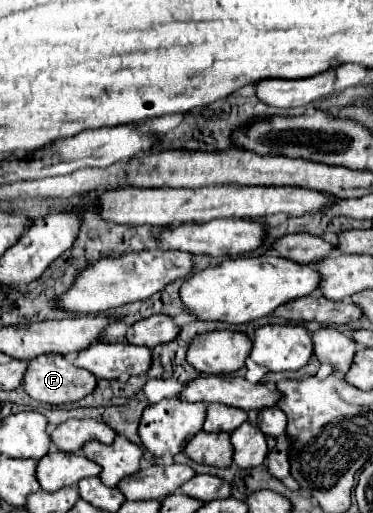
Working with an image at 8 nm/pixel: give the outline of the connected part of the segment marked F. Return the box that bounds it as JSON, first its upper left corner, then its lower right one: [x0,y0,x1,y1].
[22,353,96,405]

